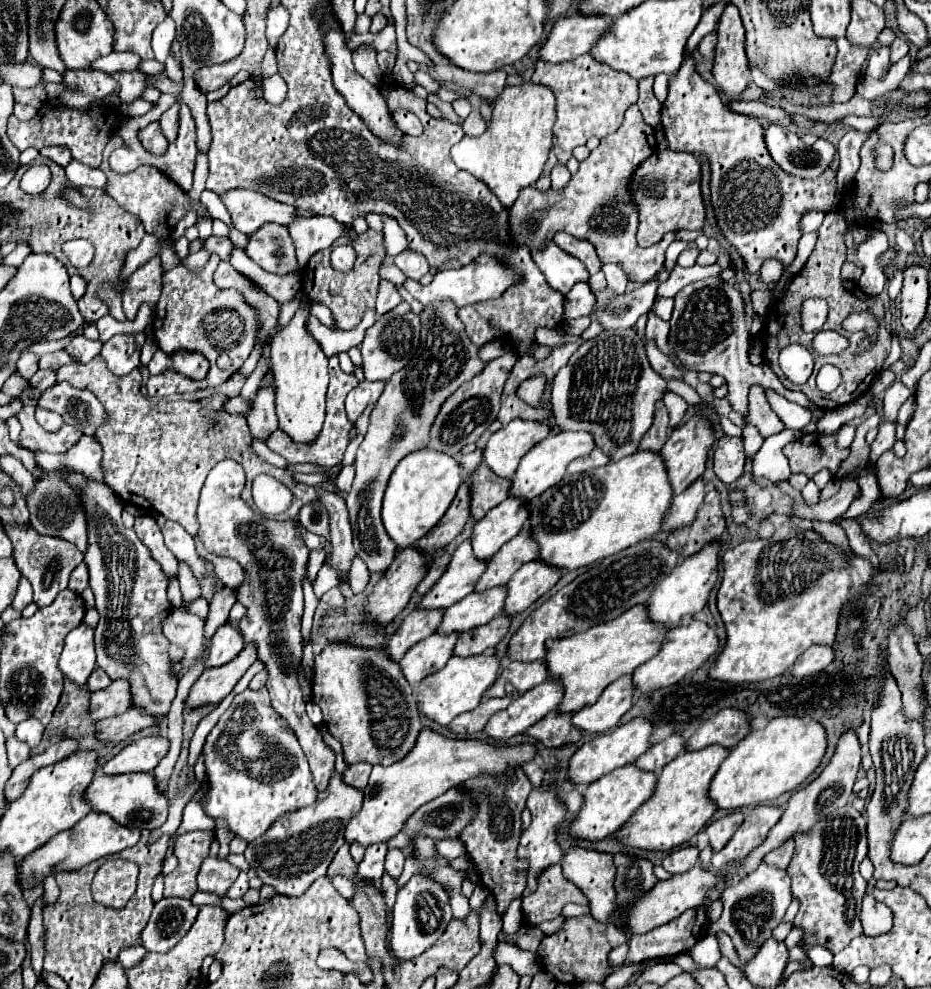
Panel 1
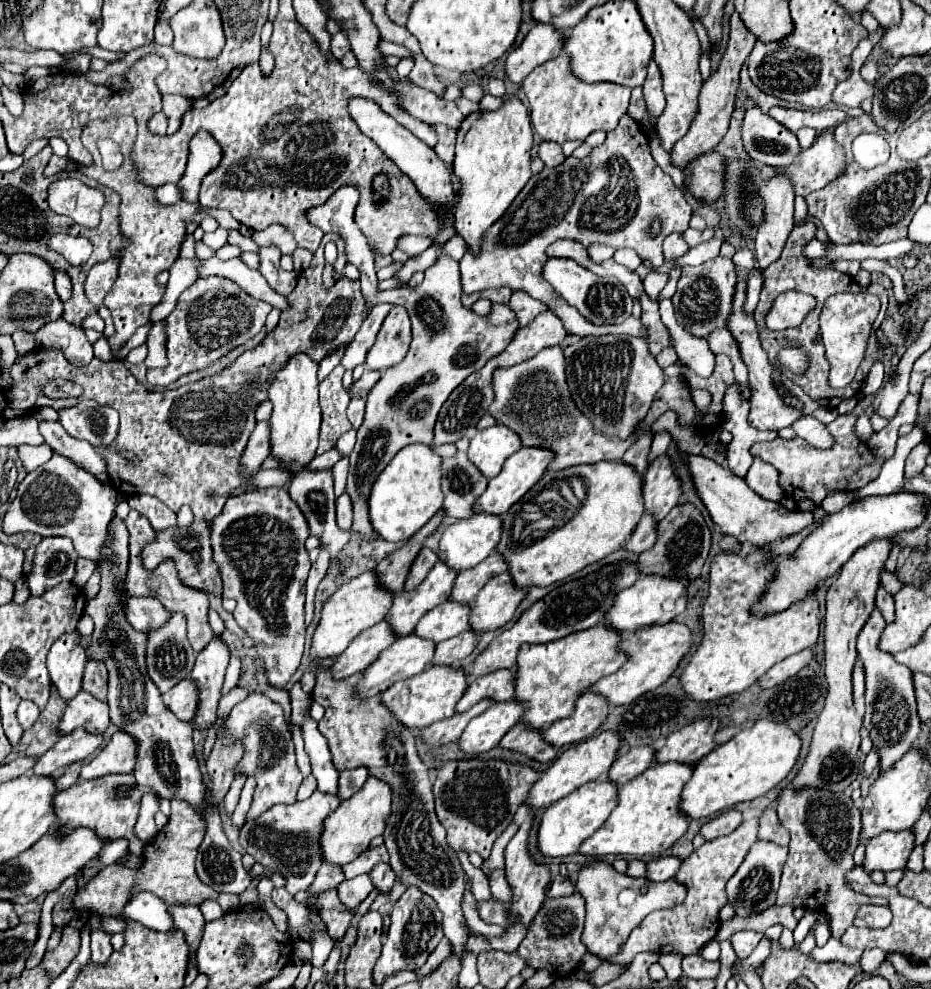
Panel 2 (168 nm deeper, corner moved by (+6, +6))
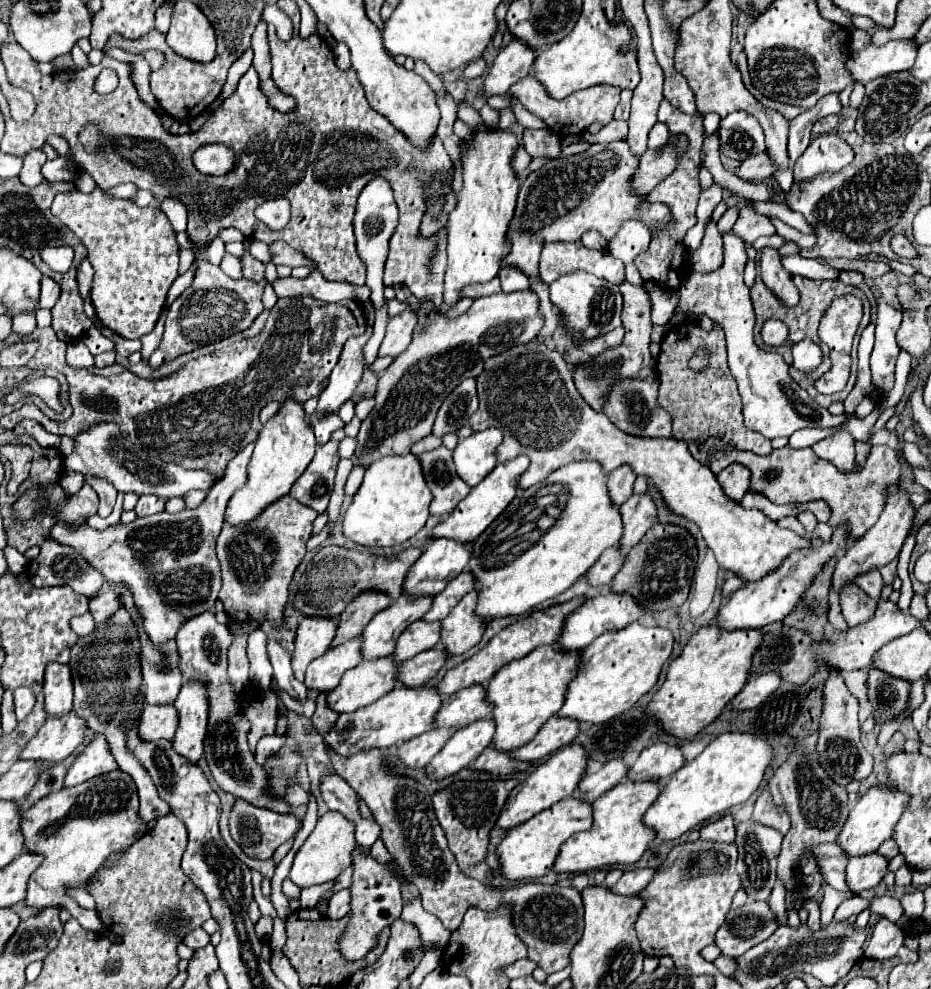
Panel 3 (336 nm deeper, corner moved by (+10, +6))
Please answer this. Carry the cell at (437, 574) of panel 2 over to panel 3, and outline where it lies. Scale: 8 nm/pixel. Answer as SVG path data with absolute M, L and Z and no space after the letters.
M401 595L387 609L377 613L369 621L369 625L359 633L363 661L389 657L395 649L397 635L407 625L421 619L425 615L425 611L429 611L431 603L433 603L433 597L411 599L411 597Z

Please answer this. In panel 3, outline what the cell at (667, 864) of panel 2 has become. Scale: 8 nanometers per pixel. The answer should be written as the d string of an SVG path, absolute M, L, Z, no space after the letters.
M631 869L631 871L625 871L623 877L613 887L609 887L609 891L613 891L615 895L635 895L651 881L653 873L655 873L655 869Z

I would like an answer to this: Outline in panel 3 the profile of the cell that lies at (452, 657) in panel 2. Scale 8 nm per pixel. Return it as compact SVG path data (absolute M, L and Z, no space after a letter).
M439 647L423 651L423 653L415 655L413 659L407 659L401 663L397 681L407 687L421 687L423 683L427 683L429 679L433 679L437 675L437 671L443 667L445 659L447 659L447 655Z

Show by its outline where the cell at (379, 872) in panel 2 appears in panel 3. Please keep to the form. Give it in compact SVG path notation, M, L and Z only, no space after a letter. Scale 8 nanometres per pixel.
M359 847L353 849L351 861L353 861L351 863L351 867L353 867L351 911L349 911L347 929L345 929L343 937L339 939L339 953L347 961L359 961L377 945L379 933L385 927L391 927L391 923L401 917L403 901L401 901L401 893L399 893L399 881L387 867L377 863L371 855L359 851Z

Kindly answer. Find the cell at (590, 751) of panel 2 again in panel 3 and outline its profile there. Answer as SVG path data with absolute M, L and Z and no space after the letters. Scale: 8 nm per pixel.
M567 745L563 749L559 749L557 753L553 753L545 763L541 763L517 789L517 793L507 797L505 801L505 807L501 809L501 815L495 823L495 827L499 829L513 829L515 825L519 823L525 823L527 819L531 819L533 815L549 809L551 805L555 805L557 801L565 799L565 797L571 797L571 793L577 789L581 777L583 777L583 771L585 771L585 763L587 763L587 755L585 755L585 749L579 747L579 745Z

